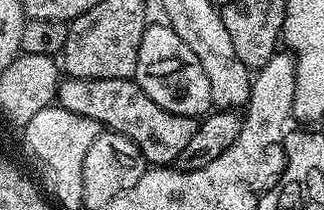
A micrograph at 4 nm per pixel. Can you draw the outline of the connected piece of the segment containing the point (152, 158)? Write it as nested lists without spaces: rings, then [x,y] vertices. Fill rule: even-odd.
[[[65,77],[56,87],[55,101],[70,112],[78,112],[78,116],[90,116],[90,120],[94,120],[101,128],[113,130],[130,140],[134,140],[134,144],[138,144],[138,148],[142,152],[145,163],[156,168],[164,168],[175,163],[176,157],[182,152],[182,148],[186,148],[190,136],[194,136],[198,125],[197,119],[190,116],[178,116],[174,112],[154,104],[154,100],[150,100],[150,96],[146,96],[146,92],[142,92],[140,85],[132,78]]]

